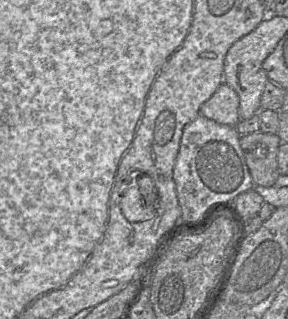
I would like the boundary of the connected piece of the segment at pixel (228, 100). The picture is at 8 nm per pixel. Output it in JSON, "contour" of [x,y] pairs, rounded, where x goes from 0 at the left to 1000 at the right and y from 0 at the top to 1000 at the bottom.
{"contour":[[[771,260],[694,335],[694,361],[757,389],[816,398],[833,379],[830,301],[795,266]]]}

